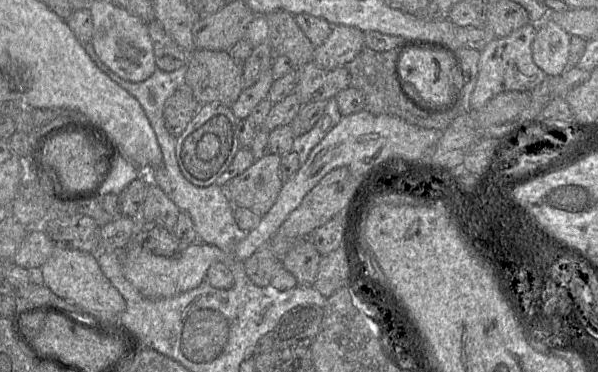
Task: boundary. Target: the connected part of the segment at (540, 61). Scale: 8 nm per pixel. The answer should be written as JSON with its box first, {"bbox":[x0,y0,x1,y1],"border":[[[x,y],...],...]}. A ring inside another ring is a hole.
{"bbox":[532,18,571,76],"border":[[[548,18],[537,25],[532,43],[533,60],[547,76],[561,75],[569,68],[571,35]]]}

